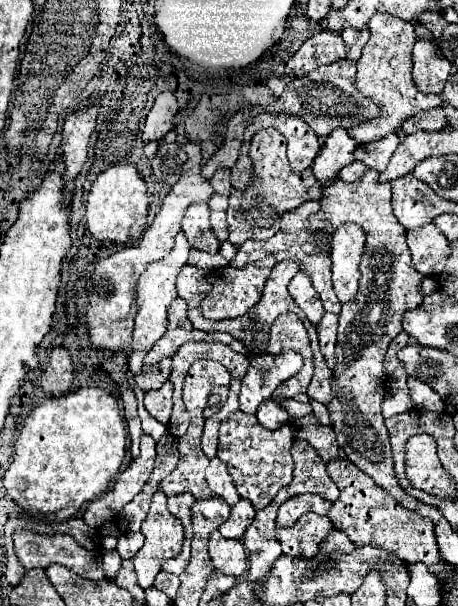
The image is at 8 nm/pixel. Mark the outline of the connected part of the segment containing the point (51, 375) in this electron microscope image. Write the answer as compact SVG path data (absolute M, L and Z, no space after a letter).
M55 347L55 349L51 351L49 367L47 367L45 373L43 373L41 387L43 387L47 393L59 397L59 395L69 393L71 381L73 381L71 355L69 355L69 351L63 349L63 347Z

